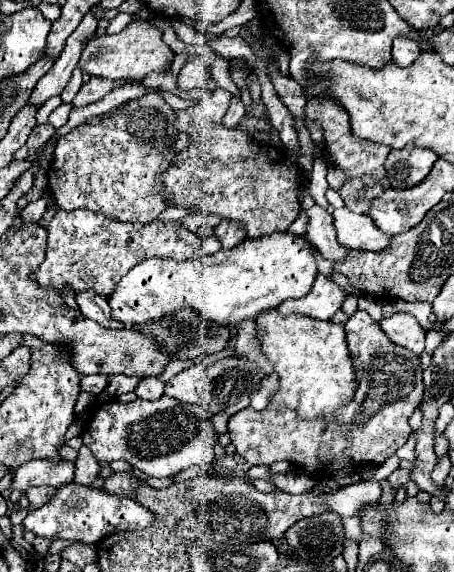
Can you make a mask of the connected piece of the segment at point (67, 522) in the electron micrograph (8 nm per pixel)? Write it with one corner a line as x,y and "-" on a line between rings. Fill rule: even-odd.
67,482
67,486
57,486
55,494
47,504
27,514
27,518
23,520
23,528
33,532
35,536
83,540
85,544
93,546
109,534
123,532
123,530
143,530
153,522
155,522
153,512
131,498
109,494
103,488

